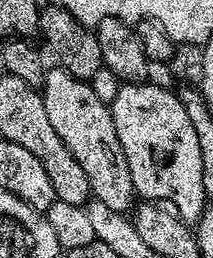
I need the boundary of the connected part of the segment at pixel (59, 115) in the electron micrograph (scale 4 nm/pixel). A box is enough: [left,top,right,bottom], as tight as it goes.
[39,66,135,213]

